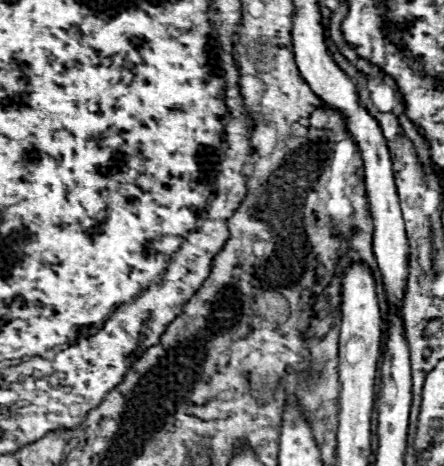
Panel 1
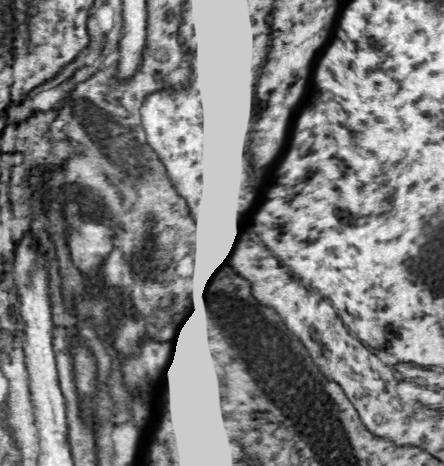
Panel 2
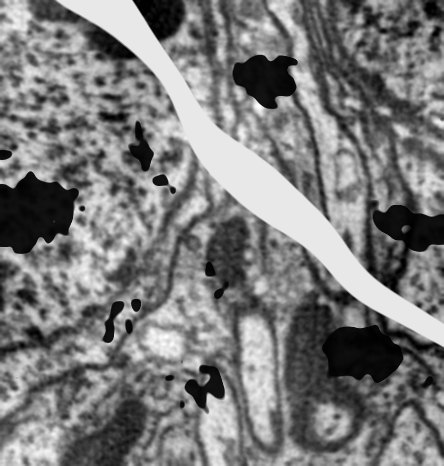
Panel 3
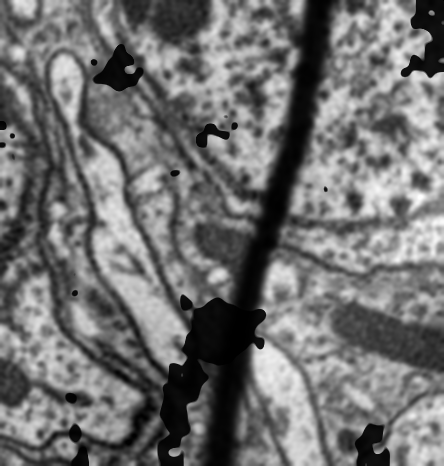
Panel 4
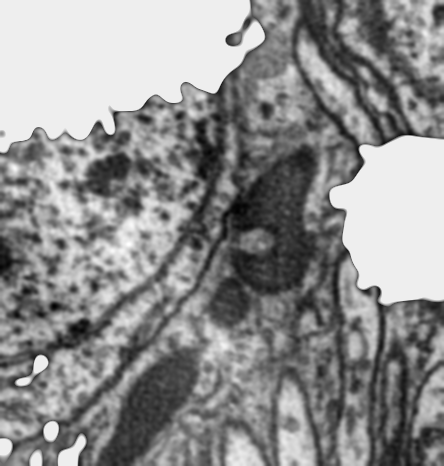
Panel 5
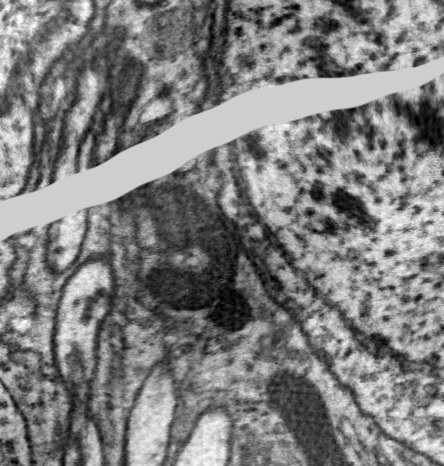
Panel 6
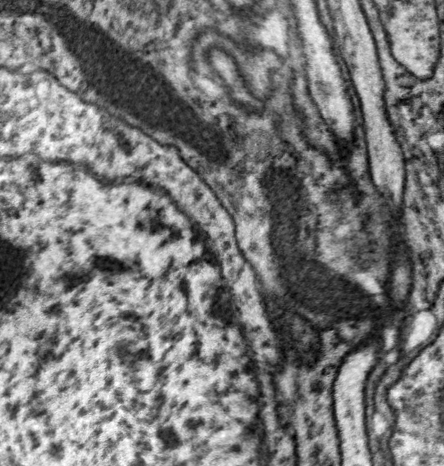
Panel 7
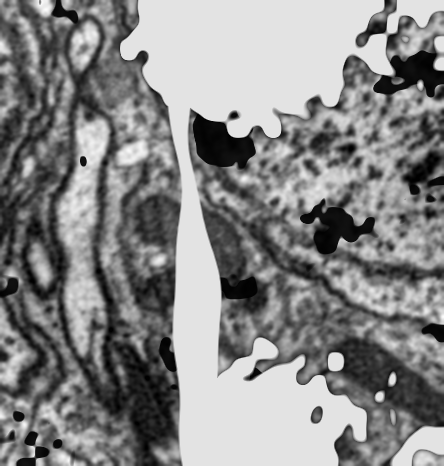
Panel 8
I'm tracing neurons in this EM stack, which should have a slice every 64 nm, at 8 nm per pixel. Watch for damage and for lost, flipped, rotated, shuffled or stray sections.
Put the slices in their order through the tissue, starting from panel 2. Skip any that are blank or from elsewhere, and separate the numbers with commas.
2, 7, 1, 5, 6, 8, 4, 3

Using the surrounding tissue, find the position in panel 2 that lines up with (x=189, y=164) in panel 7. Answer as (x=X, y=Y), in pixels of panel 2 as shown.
(x=248, y=281)

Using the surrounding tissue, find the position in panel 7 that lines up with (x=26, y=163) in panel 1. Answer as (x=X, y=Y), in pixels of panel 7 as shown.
(x=42, y=348)

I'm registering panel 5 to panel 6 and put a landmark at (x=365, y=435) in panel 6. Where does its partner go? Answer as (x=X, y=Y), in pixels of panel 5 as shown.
(x=82, y=421)

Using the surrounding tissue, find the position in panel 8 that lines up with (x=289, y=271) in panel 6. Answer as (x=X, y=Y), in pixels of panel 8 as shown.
(x=288, y=240)

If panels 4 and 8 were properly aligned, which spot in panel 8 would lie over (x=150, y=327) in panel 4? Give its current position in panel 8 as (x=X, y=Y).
(x=75, y=297)

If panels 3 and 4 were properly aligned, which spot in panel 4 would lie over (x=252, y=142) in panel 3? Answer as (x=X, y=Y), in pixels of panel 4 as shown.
(x=198, y=188)

